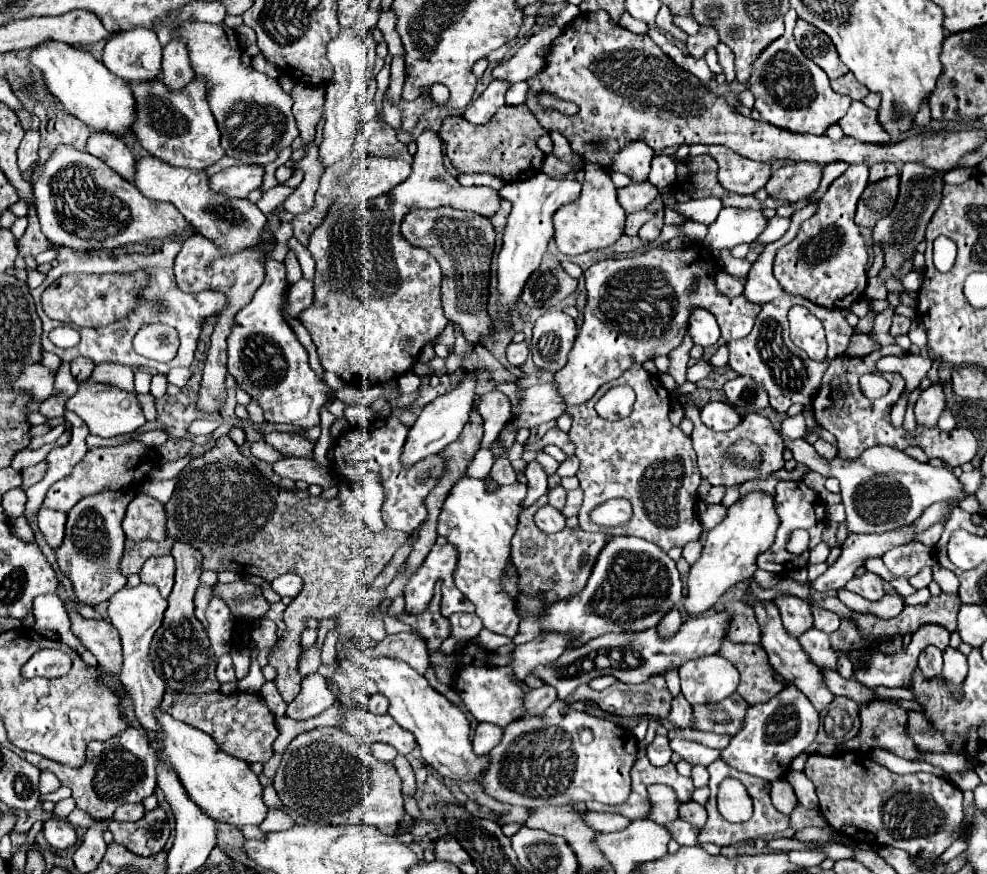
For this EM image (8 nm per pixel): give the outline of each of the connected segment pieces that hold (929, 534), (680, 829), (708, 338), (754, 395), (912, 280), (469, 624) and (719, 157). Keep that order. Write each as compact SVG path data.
M935 524L925 534L921 534L917 540L923 542L923 544L927 544L927 546L935 546L937 540L939 540L939 536L941 536L941 530L943 530L943 524Z
M679 818L675 822L665 824L665 826L671 830L671 836L680 846L700 846L700 842L697 842L699 828L691 826Z
M693 308L689 316L689 334L699 346L711 346L721 336L715 316L711 312L705 312L705 308Z
M739 376L735 380L729 380L723 384L723 392L727 396L727 400L743 410L751 410L751 412L759 412L765 406L769 406L769 398L767 392L753 382L747 376Z
M911 270L909 274L905 274L905 276L901 278L901 284L905 286L905 290L909 290L909 292L917 292L917 290L921 288L921 280L923 280L923 276Z
M471 612L471 614L453 614L453 616L449 616L449 622L451 622L453 636L449 636L449 640L445 640L440 647L440 650L445 654L453 653L457 642L465 642L467 636L469 638L477 636L479 630L483 628L483 624L481 624L479 616L475 616L475 612Z
M711 144L709 154L719 164L719 182L725 190L735 194L755 194L763 188L771 176L771 168L765 162L755 162L745 156L737 156L737 152Z

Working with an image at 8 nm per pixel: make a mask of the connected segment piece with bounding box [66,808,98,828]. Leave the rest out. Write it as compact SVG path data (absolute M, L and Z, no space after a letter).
M75 808L66 818L69 823L74 826L80 826L83 828L89 828L96 824L98 821L90 817L89 814L81 809Z

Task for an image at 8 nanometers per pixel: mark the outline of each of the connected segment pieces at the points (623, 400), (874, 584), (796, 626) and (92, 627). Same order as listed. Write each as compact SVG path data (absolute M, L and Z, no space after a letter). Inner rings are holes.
M627 385L615 386L607 391L607 394L595 404L595 410L601 412L607 420L619 420L625 418L631 412L636 400L633 389Z
M867 572L861 578L849 580L849 584L845 588L851 590L851 592L855 592L855 594L859 594L859 596L863 596L863 598L867 598L867 600L879 600L879 598L885 596L885 590L881 586L879 576L871 574L871 572Z
M779 594L773 602L775 602L775 606L779 608L781 618L783 618L783 626L787 628L789 634L799 636L799 634L803 634L807 628L813 626L811 606L809 606L809 602L805 602L803 598Z
M77 612L69 614L71 632L79 636L81 644L97 658L107 672L121 672L121 636L107 620L87 620Z

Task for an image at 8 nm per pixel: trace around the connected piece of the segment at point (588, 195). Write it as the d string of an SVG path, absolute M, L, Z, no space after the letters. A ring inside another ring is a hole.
M585 164L585 182L581 196L573 204L561 206L553 214L553 226L553 238L557 242L557 248L567 256L603 250L619 240L625 228L625 210L617 202L617 188L613 186L609 174L603 168L597 168L595 164Z

